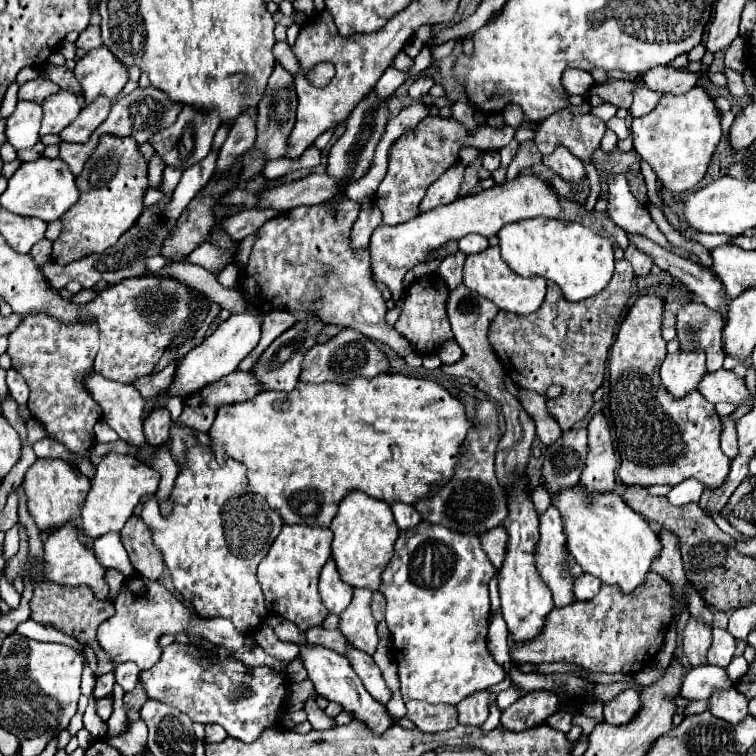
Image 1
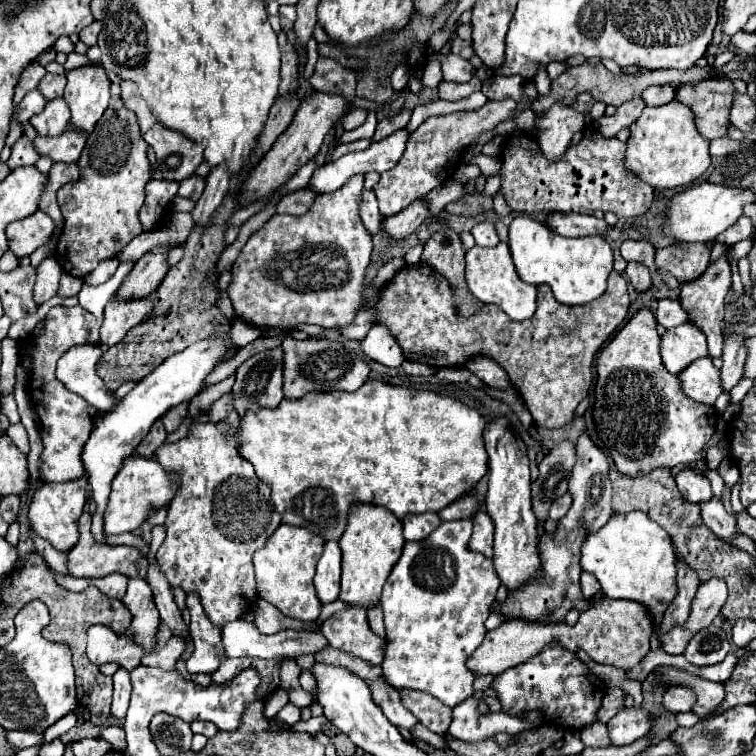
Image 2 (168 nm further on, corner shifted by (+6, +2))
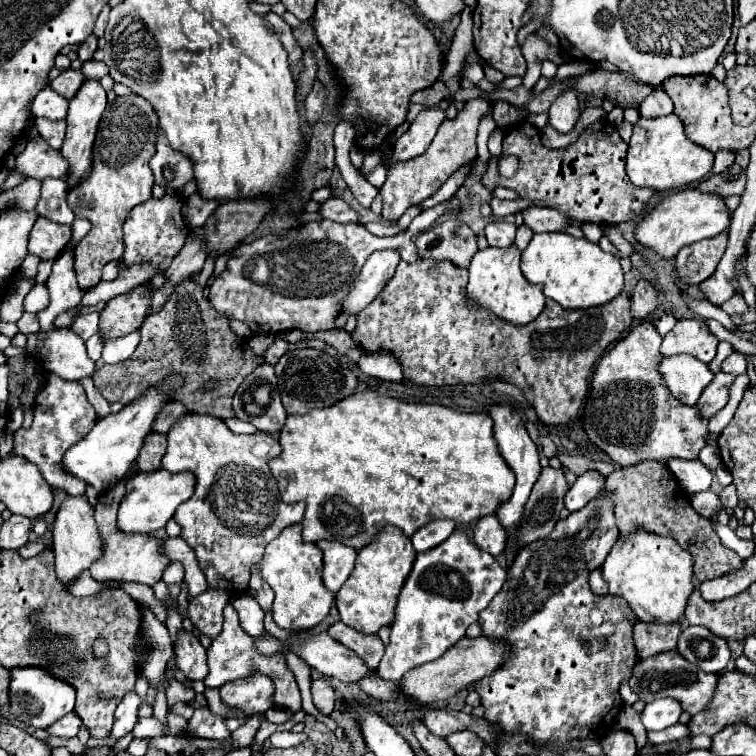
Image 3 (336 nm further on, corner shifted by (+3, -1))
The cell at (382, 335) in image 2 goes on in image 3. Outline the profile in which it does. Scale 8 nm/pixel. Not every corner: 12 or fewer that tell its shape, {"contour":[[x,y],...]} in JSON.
{"contour":[[386,352],[362,354],[366,376],[402,380],[398,360]]}

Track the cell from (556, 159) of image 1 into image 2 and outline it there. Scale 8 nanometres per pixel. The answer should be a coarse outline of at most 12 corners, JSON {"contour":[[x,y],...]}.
{"contour":[[553,105],[537,123],[539,147],[561,161],[583,115]]}

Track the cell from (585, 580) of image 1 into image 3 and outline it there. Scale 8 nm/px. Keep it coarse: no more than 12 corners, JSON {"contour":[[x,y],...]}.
{"contour":[[600,568],[590,574],[590,590],[608,594],[608,584]]}

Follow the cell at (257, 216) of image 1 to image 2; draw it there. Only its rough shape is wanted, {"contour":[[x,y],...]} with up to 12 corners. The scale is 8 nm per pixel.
{"contour":[[307,189],[277,201],[275,213],[301,215],[313,203]]}

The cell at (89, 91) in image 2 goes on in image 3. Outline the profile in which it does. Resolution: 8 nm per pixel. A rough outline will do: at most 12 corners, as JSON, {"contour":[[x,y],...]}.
{"contour":[[86,80],[70,100],[68,186],[92,172],[92,146],[106,90]]}

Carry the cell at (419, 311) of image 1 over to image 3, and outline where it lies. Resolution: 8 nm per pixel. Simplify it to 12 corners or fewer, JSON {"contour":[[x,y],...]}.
{"contour":[[400,262],[354,342],[418,386],[510,382],[576,420],[632,324],[626,292],[526,326],[466,304],[468,270]]}

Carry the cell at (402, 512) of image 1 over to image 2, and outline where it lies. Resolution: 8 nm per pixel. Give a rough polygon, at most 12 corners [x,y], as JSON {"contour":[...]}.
{"contour":[[409,513],[401,523],[407,541],[421,541],[441,523],[437,513]]}

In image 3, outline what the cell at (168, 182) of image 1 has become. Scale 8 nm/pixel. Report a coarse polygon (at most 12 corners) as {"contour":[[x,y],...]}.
{"contour":[[184,198],[138,204],[124,222],[120,270],[158,272],[182,250],[190,228]]}

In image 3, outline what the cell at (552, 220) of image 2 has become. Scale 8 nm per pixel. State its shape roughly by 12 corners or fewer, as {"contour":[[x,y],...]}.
{"contour":[[552,208],[520,210],[534,232],[558,232],[568,218]]}

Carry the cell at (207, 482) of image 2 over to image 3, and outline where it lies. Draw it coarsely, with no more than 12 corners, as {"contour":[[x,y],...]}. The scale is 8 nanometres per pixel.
{"contour":[[182,416],[162,468],[196,474],[174,520],[210,586],[242,594],[282,502],[266,432]]}

